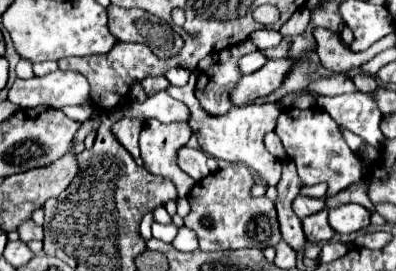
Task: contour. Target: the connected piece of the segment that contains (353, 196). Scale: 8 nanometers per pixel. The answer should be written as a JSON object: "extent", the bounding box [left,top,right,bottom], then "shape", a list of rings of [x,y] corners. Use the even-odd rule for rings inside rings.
{"extent":[326,181,375,213],"shape":[[[359,181],[349,186],[347,189],[339,192],[338,194],[326,199],[326,206],[330,209],[350,202],[363,205],[363,207],[369,209],[371,213],[375,212],[375,207],[370,201],[367,194],[367,188],[362,181]]]}

